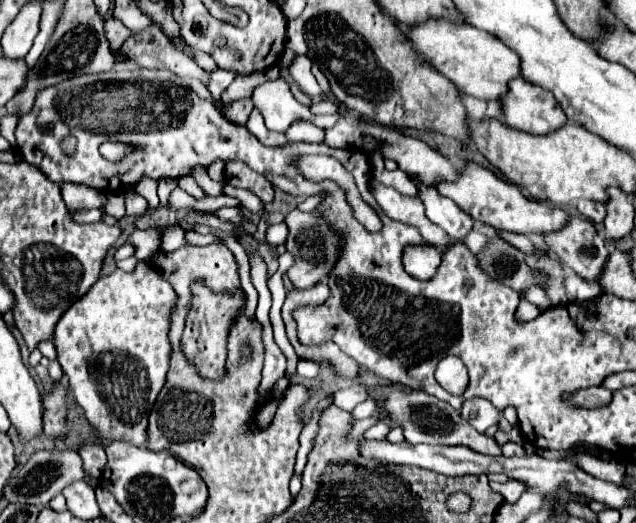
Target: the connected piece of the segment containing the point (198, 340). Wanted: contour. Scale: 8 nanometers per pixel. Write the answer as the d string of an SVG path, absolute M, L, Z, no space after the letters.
M192 284L192 300L186 316L184 332L182 332L182 352L186 360L196 368L196 372L208 380L222 380L226 376L226 356L228 356L228 334L236 318L240 316L240 308L244 304L244 294L234 292L228 296L226 292L212 292L206 284Z

